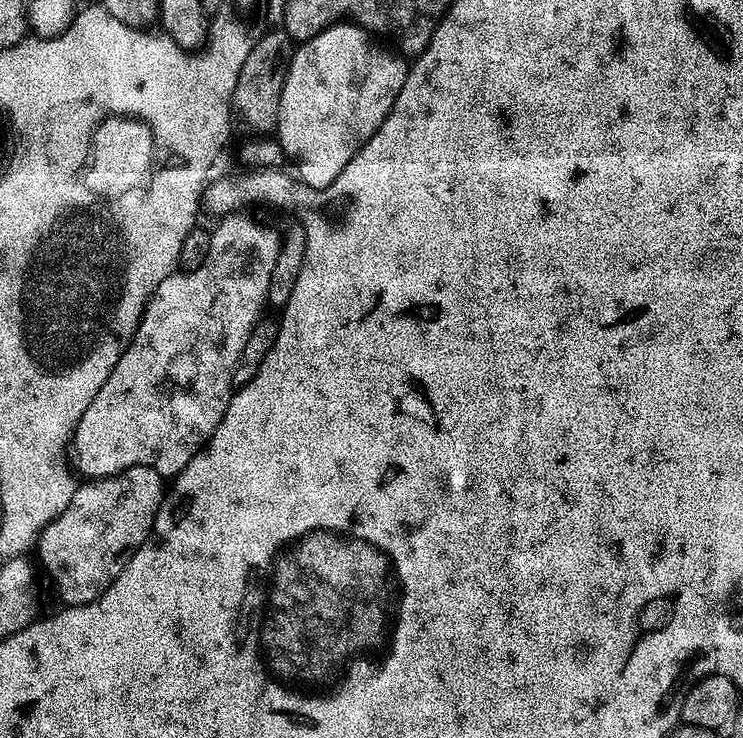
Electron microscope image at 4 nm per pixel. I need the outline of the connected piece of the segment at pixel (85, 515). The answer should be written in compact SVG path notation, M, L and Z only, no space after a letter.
M135 464L117 473L116 476L92 478L77 487L70 506L54 522L45 526L40 533L38 552L46 571L52 575L65 605L88 604L99 598L103 592L118 578L126 562L153 535L156 527L156 515L160 503L166 495L165 477L159 476L150 466Z

